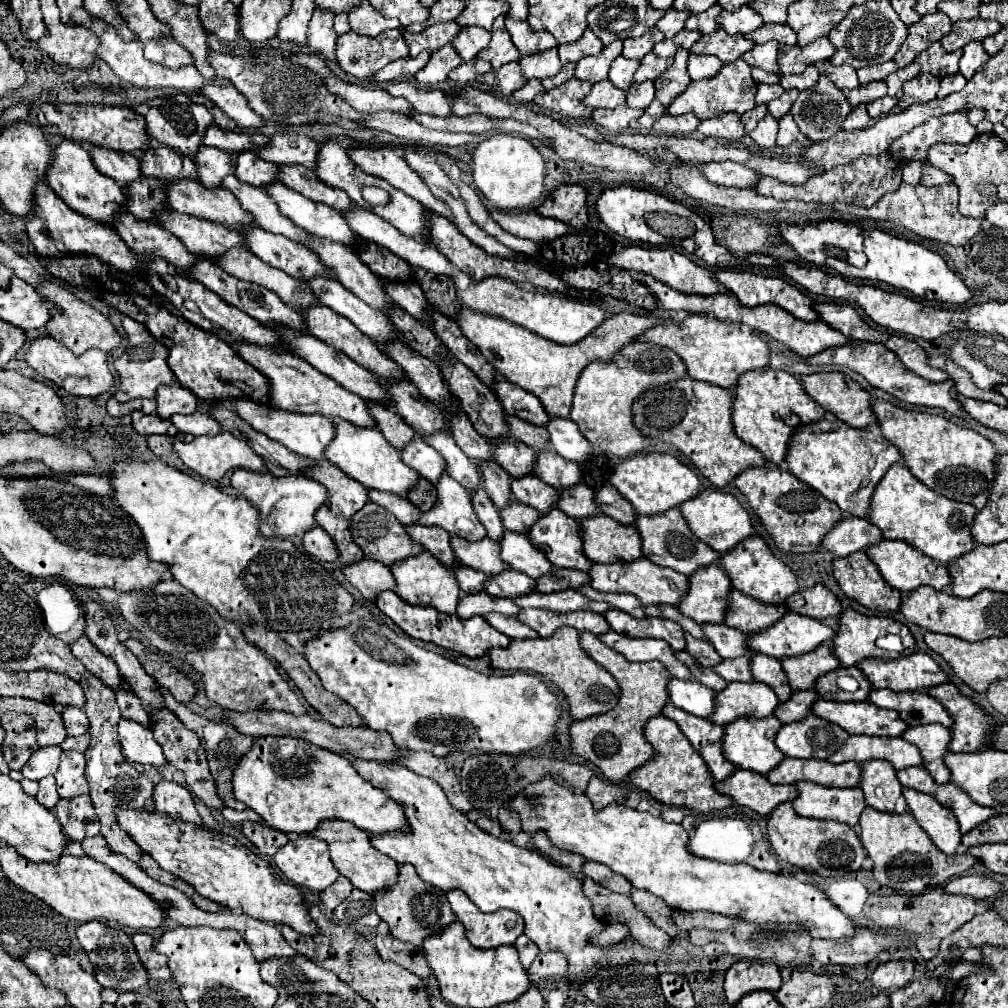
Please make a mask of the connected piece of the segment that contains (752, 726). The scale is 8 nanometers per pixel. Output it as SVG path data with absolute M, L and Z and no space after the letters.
M738 718L736 722L724 726L722 752L734 766L740 766L758 774L768 774L784 758L784 754L774 744L774 736L780 730L780 726L782 724L778 718Z

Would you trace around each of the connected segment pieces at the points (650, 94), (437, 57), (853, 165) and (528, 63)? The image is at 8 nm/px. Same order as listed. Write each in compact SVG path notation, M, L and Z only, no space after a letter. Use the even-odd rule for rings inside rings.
M640 82L640 84L632 84L626 90L626 102L632 108L648 108L648 104L654 100L654 82Z
M448 44L448 46L442 46L440 50L436 50L436 54L430 56L428 64L422 70L418 70L414 78L418 80L420 86L430 88L430 86L444 82L448 78L448 72L460 64L462 64L462 58L456 54L456 48L452 44Z
M888 154L880 156L860 156L858 160L836 166L828 172L816 174L808 178L804 184L782 184L772 178L760 178L754 186L754 190L762 196L774 196L778 200L802 200L802 202L818 202L818 204L834 204L834 202L844 202L844 204L856 204L870 208L876 204L884 194L898 190L902 184L902 166L894 162Z
M552 48L540 54L530 54L530 56L520 58L520 66L522 66L522 74L526 80L532 80L532 78L542 80L546 76L556 76L562 62L558 58L556 48Z

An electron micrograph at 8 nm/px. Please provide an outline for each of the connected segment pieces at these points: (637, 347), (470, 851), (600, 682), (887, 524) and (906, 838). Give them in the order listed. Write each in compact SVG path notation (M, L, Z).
M632 342L612 356L612 360L594 360L586 366L586 370L582 370L574 390L570 420L578 424L580 432L592 446L620 458L634 456L650 446L650 442L632 424L632 402L638 394L642 394L642 390L664 382L674 382L682 376L686 376L686 366L676 352L662 346Z
M352 754L342 756L354 764L364 780L382 788L388 798L404 806L408 830L370 834L370 842L376 850L398 864L412 864L424 882L444 892L454 888L464 890L482 912L500 908L518 912L526 922L524 934L540 950L562 950L568 956L568 980L582 982L582 978L590 974L604 950L594 948L588 940L594 932L602 930L604 924L596 920L590 900L582 894L582 880L534 850L520 848L480 830L468 816L452 808L444 790L434 780L418 776L400 764L360 760L352 758Z
M562 626L554 638L536 638L536 640L512 640L506 648L492 648L488 650L490 662L494 668L502 670L526 670L548 678L556 684L568 702L568 712L574 720L584 720L596 714L604 714L618 704L620 688L614 676L604 670L600 664L592 662L586 656L578 642L580 632L572 630L570 626Z
M896 462L888 468L872 494L868 522L882 530L882 538L910 542L910 546L924 552L928 558L944 564L976 546L970 536L974 514L976 508L972 504L962 504L932 492L918 478L914 478L908 468Z
M866 806L860 816L860 840L866 848L868 856L874 860L872 874L882 884L888 886L900 894L920 894L926 888L934 888L940 884L946 884L954 876L964 874L976 864L976 858L968 852L956 852L954 856L946 856L944 852L936 850L932 846L932 840L920 826L916 826L916 820L904 812L904 814L886 814L878 812L872 806Z

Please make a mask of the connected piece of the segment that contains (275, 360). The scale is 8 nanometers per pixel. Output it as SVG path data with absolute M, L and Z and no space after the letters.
M232 346L232 348L238 350L238 354L248 364L260 370L268 378L268 382L272 382L272 404L274 406L282 410L290 410L290 412L302 412L302 414L320 412L328 418L340 416L352 422L354 426L374 426L374 420L368 414L368 406L360 396L352 394L350 390L344 390L338 382L318 372L314 366L310 366L302 358L296 358L290 352L282 352L282 350L264 350L264 346L262 348L260 346Z

